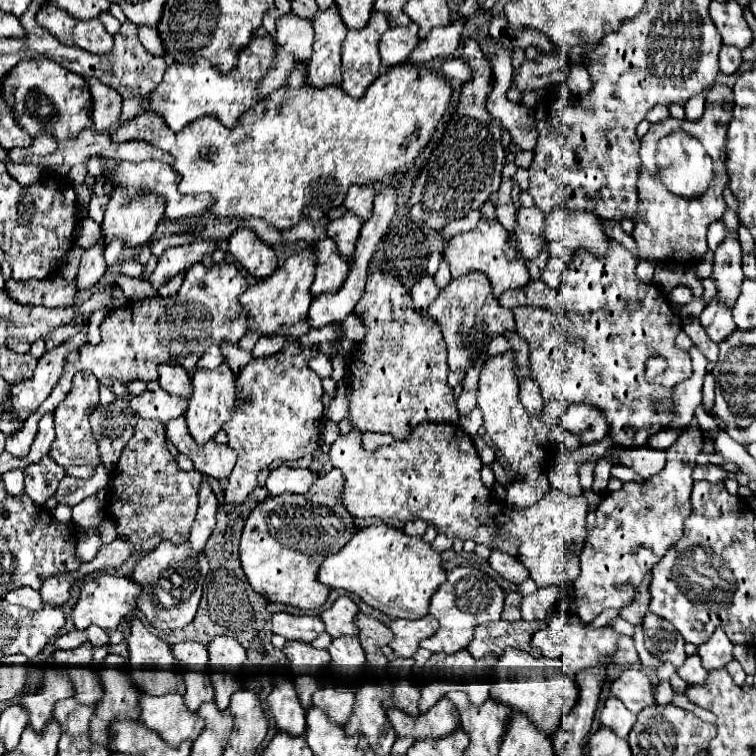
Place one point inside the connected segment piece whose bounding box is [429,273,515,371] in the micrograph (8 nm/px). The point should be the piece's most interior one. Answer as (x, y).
(469, 316)

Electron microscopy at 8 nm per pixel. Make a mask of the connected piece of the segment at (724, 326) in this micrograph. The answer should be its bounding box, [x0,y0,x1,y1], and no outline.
[699,295,735,343]

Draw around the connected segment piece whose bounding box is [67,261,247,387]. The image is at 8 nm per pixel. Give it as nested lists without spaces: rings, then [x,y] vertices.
[[[221,261],[211,267],[205,267],[203,263],[193,265],[187,271],[183,285],[175,297],[167,297],[163,301],[161,299],[131,301],[125,307],[109,311],[109,315],[101,323],[101,343],[85,345],[77,353],[69,355],[67,371],[69,375],[75,371],[93,373],[99,379],[99,383],[111,387],[113,379],[119,379],[121,383],[127,383],[131,379],[153,381],[157,377],[157,367],[163,361],[179,361],[185,369],[191,369],[211,343],[217,345],[221,341],[237,343],[247,333],[247,313],[243,313],[243,307],[239,305],[239,295],[245,289],[247,289],[247,281],[233,263]]]

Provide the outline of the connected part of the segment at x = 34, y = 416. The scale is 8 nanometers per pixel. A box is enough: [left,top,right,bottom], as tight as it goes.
[5,399,57,459]

